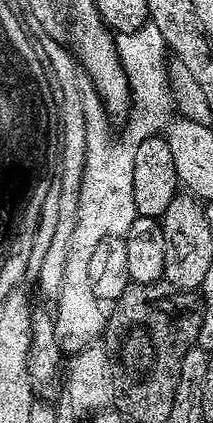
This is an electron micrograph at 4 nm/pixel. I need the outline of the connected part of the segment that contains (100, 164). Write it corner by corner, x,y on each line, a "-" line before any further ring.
147,24
131,34
117,35
116,41
132,95
132,109
128,114
130,123
122,138
114,138
110,131
111,119
98,93
92,88
82,91
86,159
82,186
78,190
78,219
76,228
72,228
72,244
68,244
64,280
56,295
58,307
52,310
54,335
58,337
58,345
70,356
80,353
103,337
108,314
104,303
98,299
96,292
92,292
88,264
92,264
92,252
96,252
96,244
100,244
100,240
124,236
128,228
132,228
132,220
138,217
136,200
132,200
132,160
136,160
136,148
140,140
165,131
172,118
168,47
164,36
160,36
154,25

